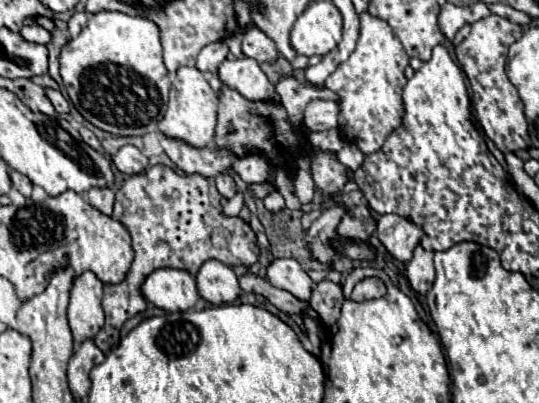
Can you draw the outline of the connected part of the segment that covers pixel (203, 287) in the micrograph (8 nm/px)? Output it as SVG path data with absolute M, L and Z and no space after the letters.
M208 259L200 267L196 275L196 283L200 297L212 305L232 303L240 293L234 271L216 259Z

